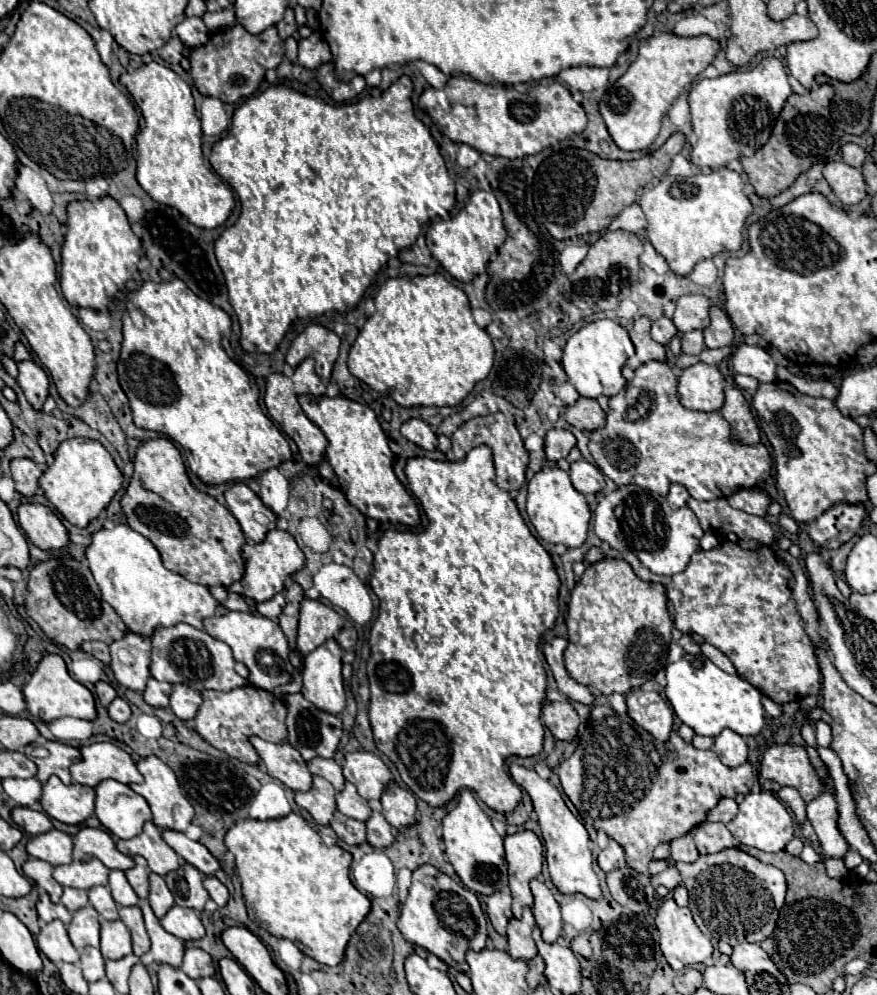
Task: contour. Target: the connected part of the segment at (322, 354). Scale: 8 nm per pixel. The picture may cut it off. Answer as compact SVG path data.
M311 324L293 340L285 360L291 368L297 368L305 358L313 358L317 362L319 378L327 382L331 378L337 356L339 356L339 336L319 324Z

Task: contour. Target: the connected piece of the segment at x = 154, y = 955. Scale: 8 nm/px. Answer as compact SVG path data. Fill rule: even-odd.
M139 900L139 908L145 916L145 928L149 932L151 938L151 950L147 954L143 954L139 960L149 966L149 964L171 964L171 966L179 966L183 960L183 950L185 950L185 942L181 938L175 938L173 934L169 934L159 918L153 914L149 900Z

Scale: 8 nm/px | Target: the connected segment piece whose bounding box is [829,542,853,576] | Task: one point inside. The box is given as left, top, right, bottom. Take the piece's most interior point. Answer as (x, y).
(838, 556)

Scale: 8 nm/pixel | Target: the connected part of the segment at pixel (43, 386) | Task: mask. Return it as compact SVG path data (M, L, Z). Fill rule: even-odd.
M23 360L17 366L19 366L17 382L19 382L21 390L25 392L25 398L33 404L33 408L41 410L41 406L47 398L47 392L49 392L49 376L33 360Z

